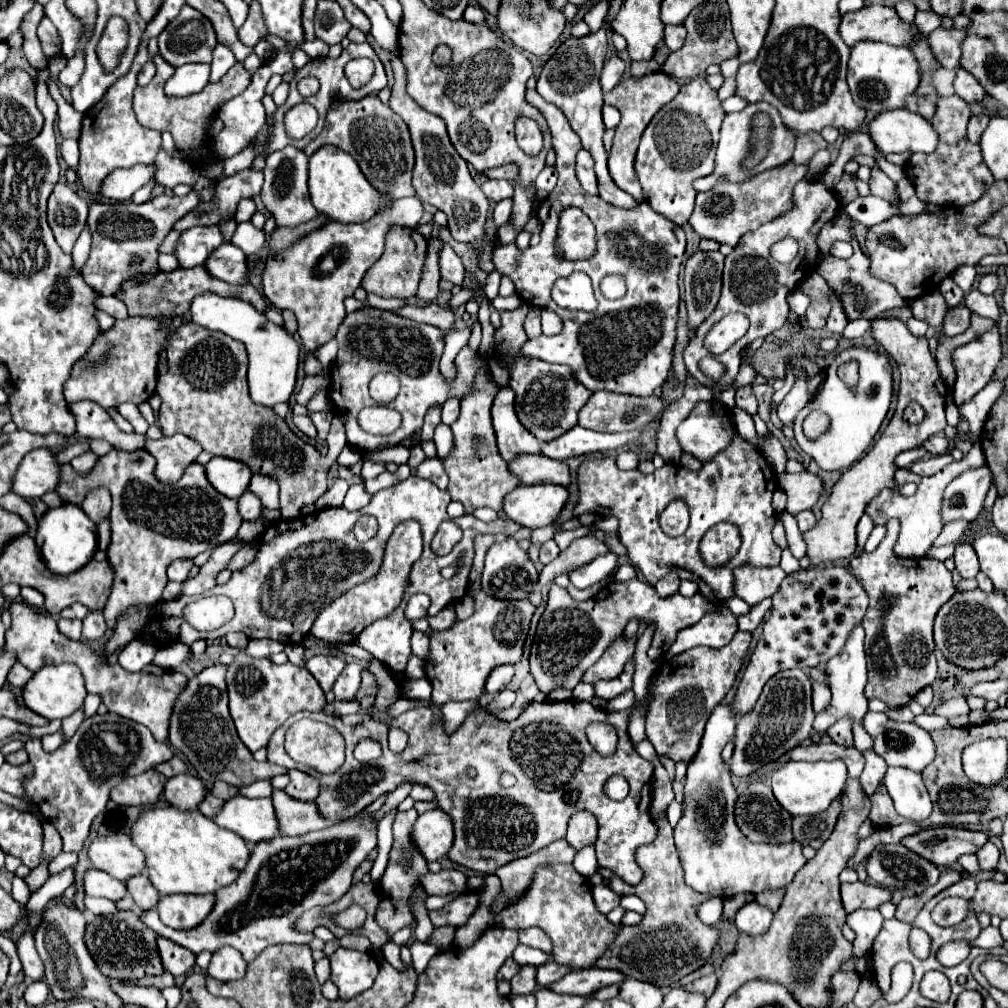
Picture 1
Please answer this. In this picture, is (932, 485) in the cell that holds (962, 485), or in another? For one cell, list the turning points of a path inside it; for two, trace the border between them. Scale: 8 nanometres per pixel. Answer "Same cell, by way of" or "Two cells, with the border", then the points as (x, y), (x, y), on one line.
Two cells, with the border (944, 525), (941, 518), (941, 504), (945, 488), (963, 472), (986, 465)

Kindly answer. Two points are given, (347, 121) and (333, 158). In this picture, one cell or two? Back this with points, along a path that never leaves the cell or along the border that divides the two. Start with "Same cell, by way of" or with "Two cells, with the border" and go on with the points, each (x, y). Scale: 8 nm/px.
Two cells, with the border (310, 157), (319, 148), (323, 148), (323, 146), (331, 145), (344, 150), (355, 159), (365, 178), (382, 194)

